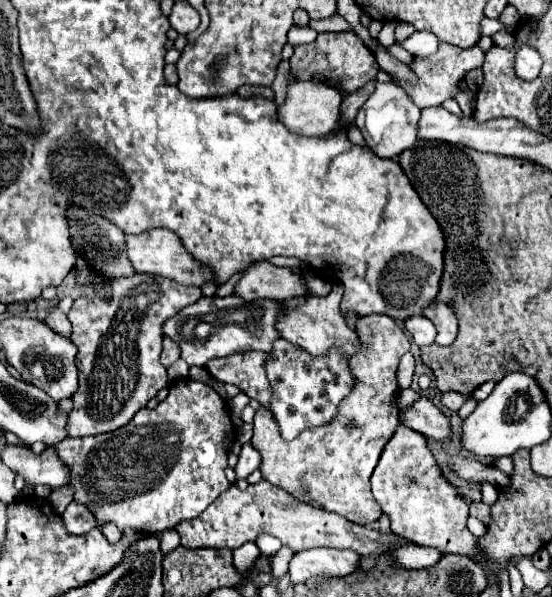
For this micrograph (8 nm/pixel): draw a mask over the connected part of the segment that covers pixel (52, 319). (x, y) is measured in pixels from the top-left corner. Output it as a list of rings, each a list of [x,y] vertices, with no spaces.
[[[53,310],[51,312],[51,316],[45,320],[47,322],[47,326],[53,330],[53,332],[57,332],[57,334],[61,334],[61,336],[71,336],[71,322],[67,320],[67,316],[63,314],[63,312],[59,312],[59,310]]]

